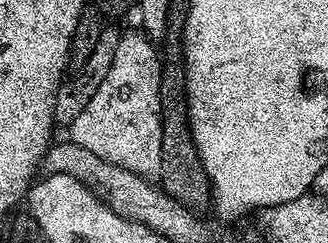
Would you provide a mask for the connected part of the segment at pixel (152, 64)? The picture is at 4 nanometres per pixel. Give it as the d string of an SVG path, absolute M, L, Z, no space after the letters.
M122 33L113 50L111 68L103 76L103 84L91 96L87 108L68 127L67 134L72 142L103 156L119 168L144 176L153 176L161 169L161 105L159 104L159 80L162 59L153 48L154 43L144 33Z

